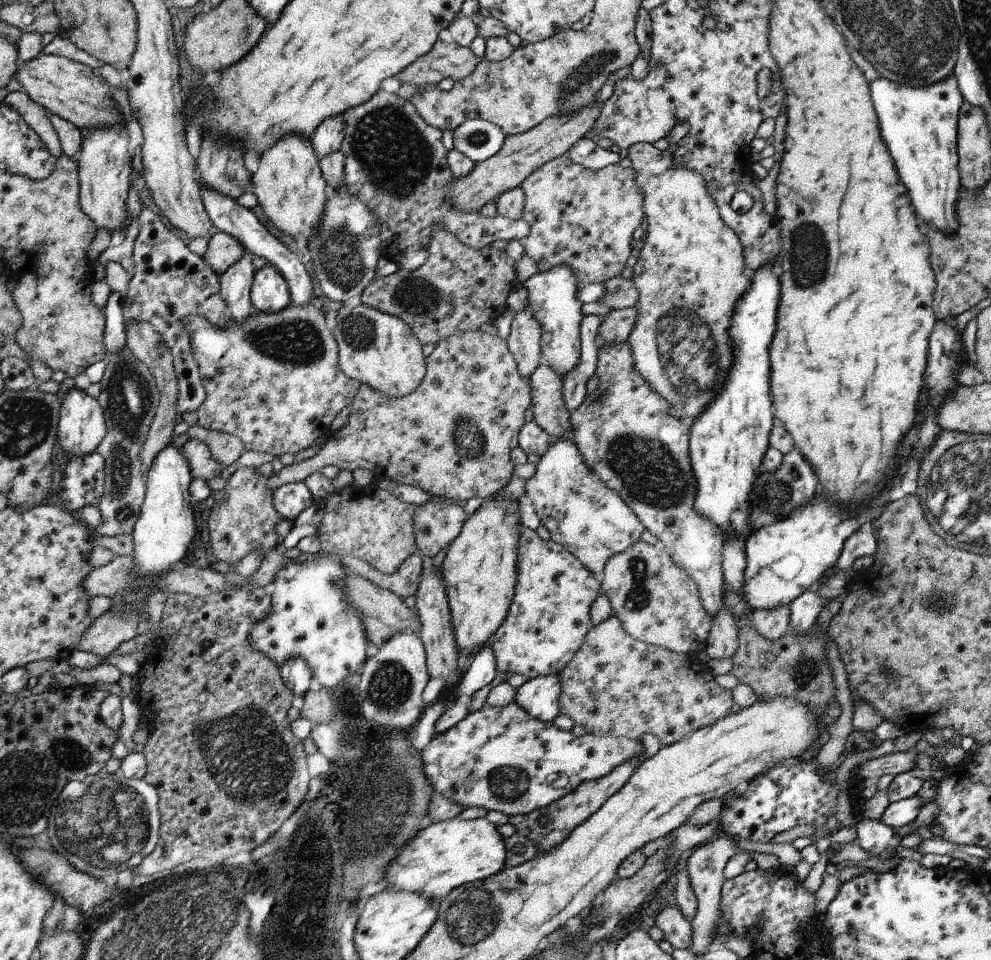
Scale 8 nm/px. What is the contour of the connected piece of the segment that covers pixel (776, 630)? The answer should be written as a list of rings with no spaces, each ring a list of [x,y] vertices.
[[[776,606],[770,610],[753,610],[750,623],[768,640],[778,640],[790,630],[791,610],[789,606]]]

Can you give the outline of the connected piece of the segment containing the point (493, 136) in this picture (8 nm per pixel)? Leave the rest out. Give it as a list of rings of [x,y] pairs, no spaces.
[[[470,119],[453,130],[453,148],[465,154],[472,162],[480,163],[496,154],[506,137],[496,124]]]

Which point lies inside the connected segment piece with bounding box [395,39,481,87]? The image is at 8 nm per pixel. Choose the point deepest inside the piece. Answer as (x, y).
(446, 60)

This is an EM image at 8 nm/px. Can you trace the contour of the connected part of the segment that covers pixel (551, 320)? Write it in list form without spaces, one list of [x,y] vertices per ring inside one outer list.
[[[554,266],[552,270],[536,273],[531,276],[522,286],[528,292],[530,312],[541,326],[542,356],[546,366],[550,370],[558,372],[562,378],[570,374],[575,366],[578,366],[580,358],[580,322],[582,314],[582,302],[578,300],[578,280],[570,266]]]

